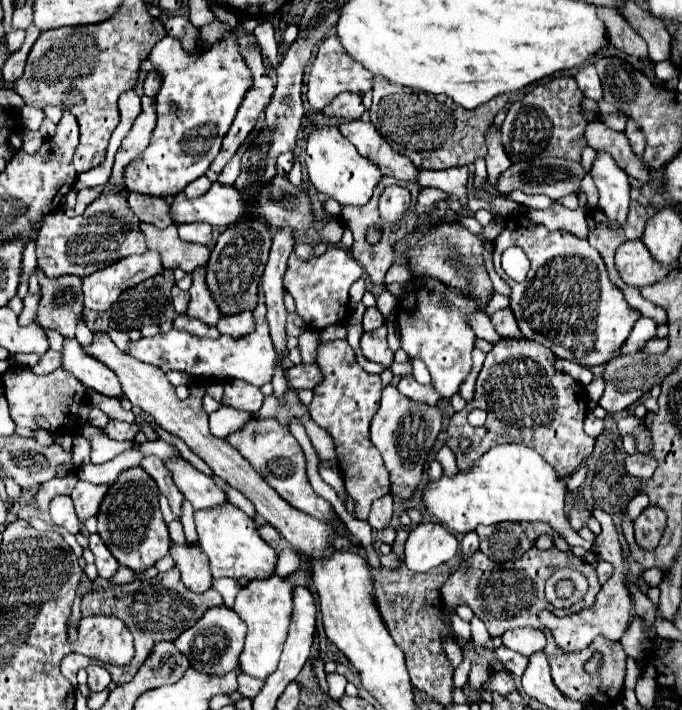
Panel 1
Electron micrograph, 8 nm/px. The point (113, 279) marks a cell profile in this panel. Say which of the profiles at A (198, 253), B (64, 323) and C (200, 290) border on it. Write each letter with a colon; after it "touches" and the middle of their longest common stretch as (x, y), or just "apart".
A: touches (160, 257)
B: touches (81, 294)
C: apart

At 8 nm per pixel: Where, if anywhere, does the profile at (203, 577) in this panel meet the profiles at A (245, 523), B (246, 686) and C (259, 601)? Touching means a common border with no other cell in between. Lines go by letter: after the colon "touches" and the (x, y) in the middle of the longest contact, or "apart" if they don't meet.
A: touches (208, 559)
B: apart
C: apart

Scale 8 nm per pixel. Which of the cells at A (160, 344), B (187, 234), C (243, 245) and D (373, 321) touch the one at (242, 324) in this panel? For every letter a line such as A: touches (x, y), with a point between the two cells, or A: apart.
A: touches (245, 335)
B: apart
C: touches (236, 313)
D: apart

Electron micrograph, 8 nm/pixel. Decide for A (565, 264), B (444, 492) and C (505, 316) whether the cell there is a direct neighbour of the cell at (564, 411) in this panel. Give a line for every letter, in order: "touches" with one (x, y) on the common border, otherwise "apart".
A: touches (543, 344)
B: touches (485, 453)
C: touches (512, 338)

